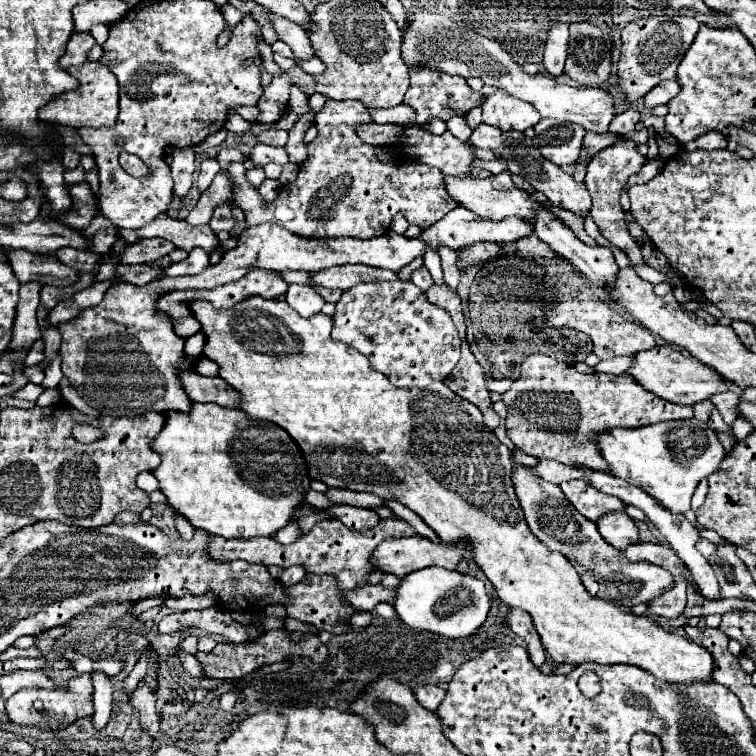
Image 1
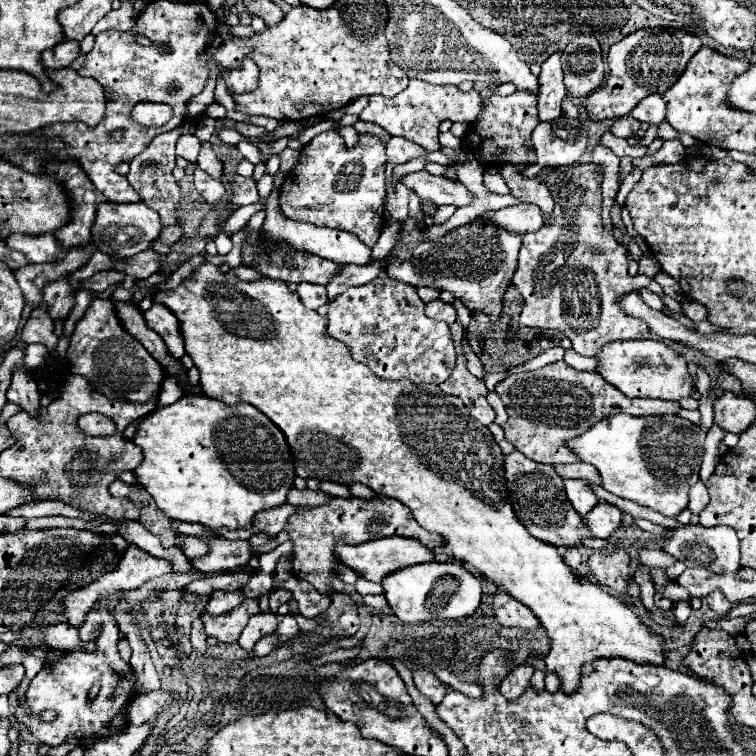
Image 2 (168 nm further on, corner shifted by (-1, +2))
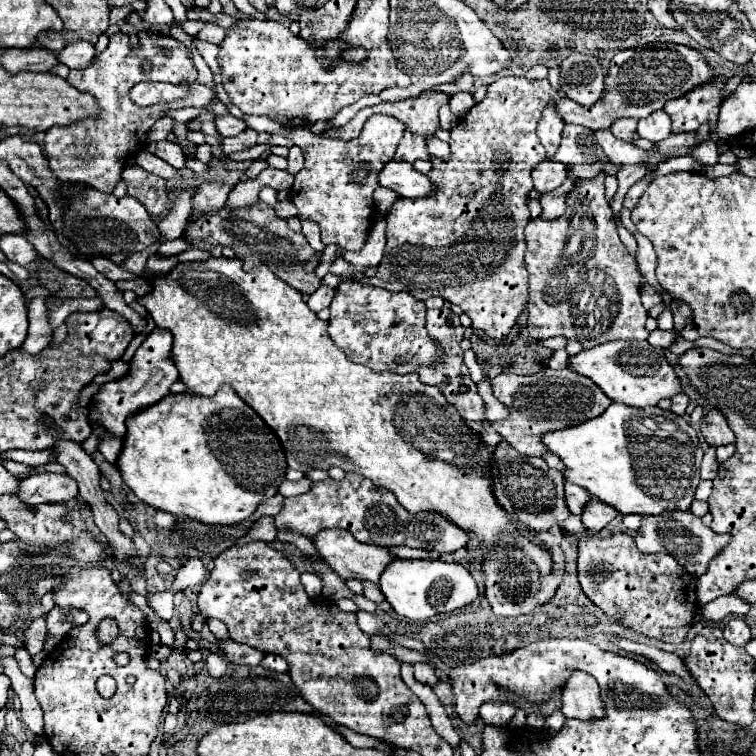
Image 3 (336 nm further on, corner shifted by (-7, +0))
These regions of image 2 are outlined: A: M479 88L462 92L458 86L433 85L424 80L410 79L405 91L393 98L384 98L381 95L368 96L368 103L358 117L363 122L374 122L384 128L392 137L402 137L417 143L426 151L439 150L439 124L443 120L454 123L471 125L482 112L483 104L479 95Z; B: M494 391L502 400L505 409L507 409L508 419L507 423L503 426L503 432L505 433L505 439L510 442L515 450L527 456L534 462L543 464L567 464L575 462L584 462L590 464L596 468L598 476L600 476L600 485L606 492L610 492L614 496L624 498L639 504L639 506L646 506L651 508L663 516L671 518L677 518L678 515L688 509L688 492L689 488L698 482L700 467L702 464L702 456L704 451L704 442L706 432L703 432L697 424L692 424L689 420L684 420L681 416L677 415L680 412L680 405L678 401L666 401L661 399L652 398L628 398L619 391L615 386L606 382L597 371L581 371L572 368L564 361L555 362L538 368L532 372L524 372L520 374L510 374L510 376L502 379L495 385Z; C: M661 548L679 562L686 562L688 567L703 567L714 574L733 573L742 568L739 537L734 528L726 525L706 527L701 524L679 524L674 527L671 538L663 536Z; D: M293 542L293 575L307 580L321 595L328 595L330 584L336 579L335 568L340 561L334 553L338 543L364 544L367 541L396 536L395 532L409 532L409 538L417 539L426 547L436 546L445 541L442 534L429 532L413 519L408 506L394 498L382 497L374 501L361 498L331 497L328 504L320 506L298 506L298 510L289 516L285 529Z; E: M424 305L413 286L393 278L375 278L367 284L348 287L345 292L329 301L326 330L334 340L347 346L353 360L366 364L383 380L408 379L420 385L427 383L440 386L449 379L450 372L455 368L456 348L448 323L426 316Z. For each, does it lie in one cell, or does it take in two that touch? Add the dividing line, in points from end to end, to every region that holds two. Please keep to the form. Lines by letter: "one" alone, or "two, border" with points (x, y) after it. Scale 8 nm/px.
A: one
B: two, border (676, 414), (640, 416), (618, 412), (606, 415), (563, 443), (578, 460)
C: one
D: one
E: one

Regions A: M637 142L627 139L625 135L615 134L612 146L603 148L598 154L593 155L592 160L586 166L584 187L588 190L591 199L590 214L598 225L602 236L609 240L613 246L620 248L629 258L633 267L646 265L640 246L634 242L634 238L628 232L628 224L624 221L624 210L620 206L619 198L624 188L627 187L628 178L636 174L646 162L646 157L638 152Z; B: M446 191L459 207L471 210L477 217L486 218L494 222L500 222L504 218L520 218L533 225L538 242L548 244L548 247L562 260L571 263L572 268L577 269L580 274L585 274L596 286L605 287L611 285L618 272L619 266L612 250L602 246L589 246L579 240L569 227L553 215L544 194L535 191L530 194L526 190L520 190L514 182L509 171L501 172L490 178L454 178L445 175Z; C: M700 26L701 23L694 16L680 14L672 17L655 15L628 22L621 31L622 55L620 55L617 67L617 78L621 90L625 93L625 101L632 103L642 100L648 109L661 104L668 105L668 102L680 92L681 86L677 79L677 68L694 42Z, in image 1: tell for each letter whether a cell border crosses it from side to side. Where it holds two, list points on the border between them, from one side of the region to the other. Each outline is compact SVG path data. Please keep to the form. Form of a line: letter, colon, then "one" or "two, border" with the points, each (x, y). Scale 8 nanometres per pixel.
A: one
B: two, border (532, 194), (541, 205), (535, 217), (534, 225)
C: two, border (676, 79), (667, 79), (654, 85), (642, 99)

